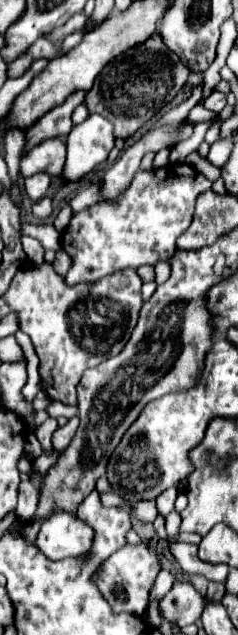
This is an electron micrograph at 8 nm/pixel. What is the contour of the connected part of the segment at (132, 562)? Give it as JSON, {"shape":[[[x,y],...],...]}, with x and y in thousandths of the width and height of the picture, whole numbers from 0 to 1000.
{"shape":[[[521,857],[496,869],[479,869],[479,876],[445,879],[420,888],[412,904],[395,904],[395,920],[412,923],[420,935],[454,945],[479,967],[538,964],[563,970],[597,970],[613,964],[622,932],[664,901],[672,901],[672,882],[613,857]]]}

